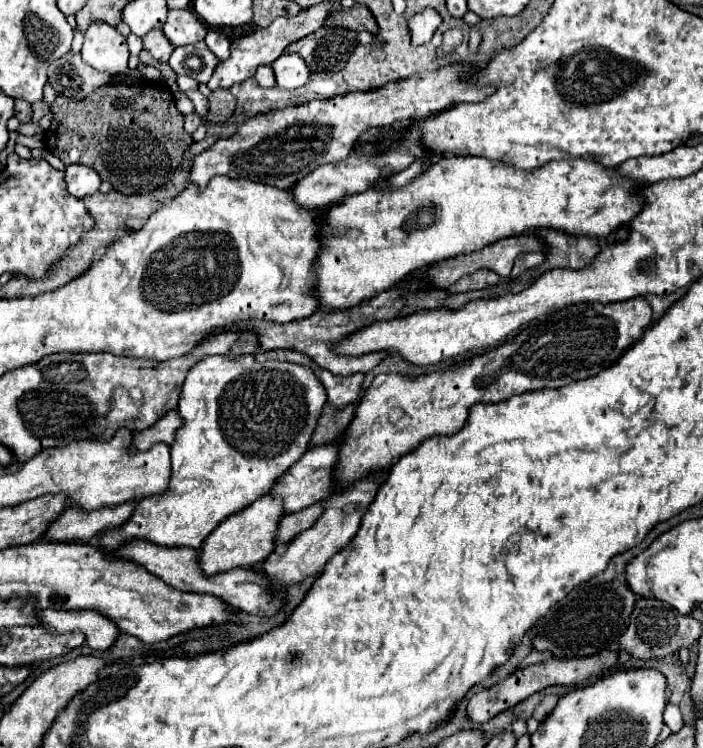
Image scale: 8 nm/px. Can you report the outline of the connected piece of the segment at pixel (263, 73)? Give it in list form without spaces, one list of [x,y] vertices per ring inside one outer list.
[[[260,65],[258,71],[256,71],[256,81],[260,83],[260,87],[268,89],[268,87],[274,87],[276,85],[276,77],[274,77],[274,71],[270,65]]]

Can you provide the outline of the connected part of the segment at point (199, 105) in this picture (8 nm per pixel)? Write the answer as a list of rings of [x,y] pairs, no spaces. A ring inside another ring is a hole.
[[[188,91],[188,97],[190,97],[190,99],[192,99],[192,103],[194,103],[194,113],[202,119],[202,123],[206,123],[208,107],[210,107],[208,99],[206,99],[200,91]]]

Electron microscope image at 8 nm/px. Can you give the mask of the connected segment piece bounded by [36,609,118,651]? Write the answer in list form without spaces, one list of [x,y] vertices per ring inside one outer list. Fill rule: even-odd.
[[[44,609],[38,611],[38,627],[42,629],[54,629],[60,633],[66,631],[82,631],[86,635],[86,645],[92,649],[108,649],[114,645],[118,637],[118,627],[108,617],[96,613],[96,611],[56,611],[56,609]]]

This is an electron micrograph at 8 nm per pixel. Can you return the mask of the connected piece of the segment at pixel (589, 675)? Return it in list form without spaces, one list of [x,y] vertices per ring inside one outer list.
[[[602,649],[602,651],[598,651],[594,655],[588,655],[588,657],[550,659],[550,661],[538,663],[538,665],[524,667],[524,669],[516,671],[514,675],[510,675],[508,679],[504,679],[502,683],[476,693],[468,703],[468,717],[472,721],[476,721],[476,723],[488,723],[498,713],[516,707],[520,701],[528,699],[530,695],[534,695],[534,693],[538,693],[538,691],[542,691],[546,687],[552,687],[552,685],[588,685],[588,683],[594,683],[596,679],[600,679],[602,675],[610,673],[612,669],[620,667],[620,663],[622,663],[622,653],[620,651]]]

